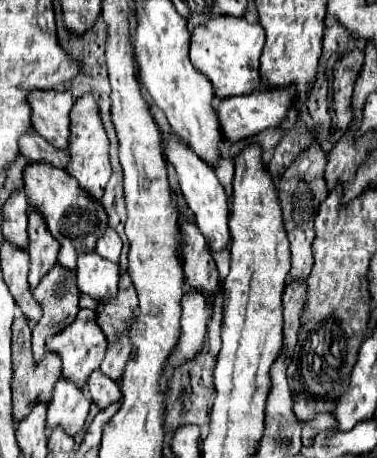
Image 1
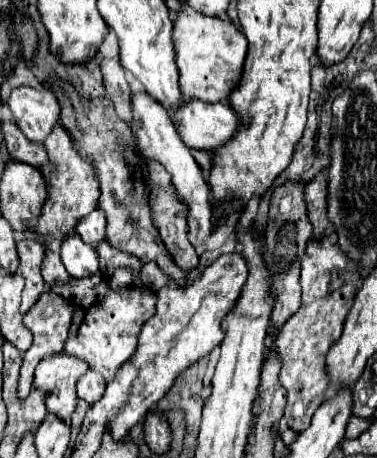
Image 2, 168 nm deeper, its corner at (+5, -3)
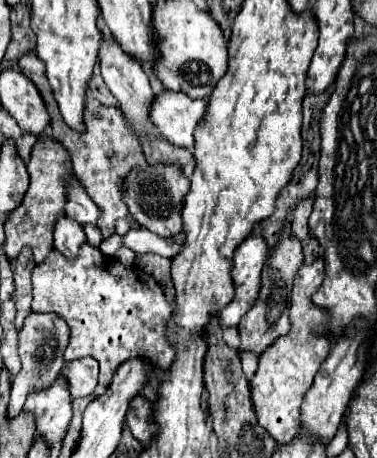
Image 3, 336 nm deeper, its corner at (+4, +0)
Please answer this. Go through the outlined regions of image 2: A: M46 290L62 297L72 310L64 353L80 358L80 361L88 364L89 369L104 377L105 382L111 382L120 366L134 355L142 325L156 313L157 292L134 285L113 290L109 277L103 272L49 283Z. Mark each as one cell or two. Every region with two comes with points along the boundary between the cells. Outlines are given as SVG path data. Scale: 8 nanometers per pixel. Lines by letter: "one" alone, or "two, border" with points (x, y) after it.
A: one

